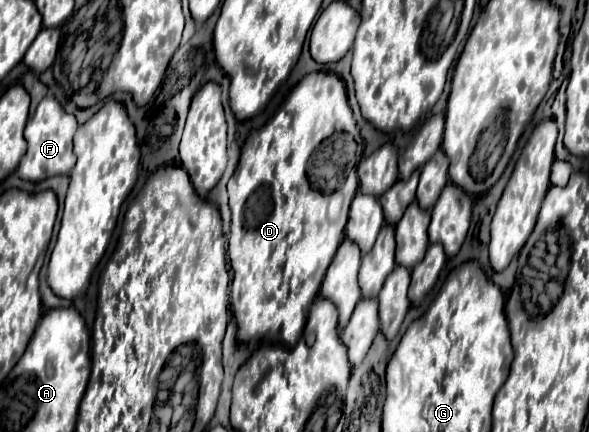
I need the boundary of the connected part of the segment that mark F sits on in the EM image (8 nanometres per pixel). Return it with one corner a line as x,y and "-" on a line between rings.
46,96
38,108
36,108
36,114
28,120
26,124
26,130
24,130
24,138
28,142
28,152
26,156
22,158
16,174
22,178
22,180
28,180
28,182
38,182
38,180
46,180
46,178
52,178
52,176
62,176
62,174
70,174
74,164
76,164
76,156
72,152
72,138
74,138
74,132
78,128
78,122
72,114
64,112
62,104
56,102
54,96

